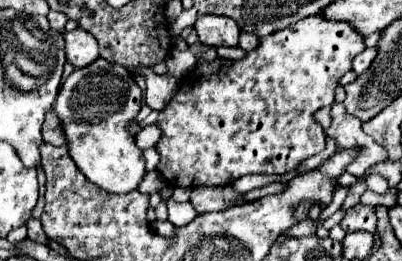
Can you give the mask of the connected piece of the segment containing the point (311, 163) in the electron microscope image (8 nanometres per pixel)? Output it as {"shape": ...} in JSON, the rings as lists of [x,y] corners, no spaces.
{"shape":[[[327,138],[327,147],[319,154],[309,157],[303,161],[298,167],[299,172],[303,173],[307,170],[312,170],[318,167],[327,160],[333,152],[335,152],[335,140],[333,140],[333,138]]]}

